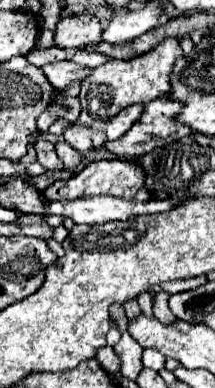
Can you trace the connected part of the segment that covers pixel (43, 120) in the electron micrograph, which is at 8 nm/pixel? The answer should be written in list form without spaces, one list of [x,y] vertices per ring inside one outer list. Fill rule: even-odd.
[[[55,91],[51,105],[37,117],[37,127],[43,133],[49,129],[51,123],[55,123],[59,119],[75,123],[79,119],[79,113],[81,113],[79,97],[67,97],[63,91]]]

